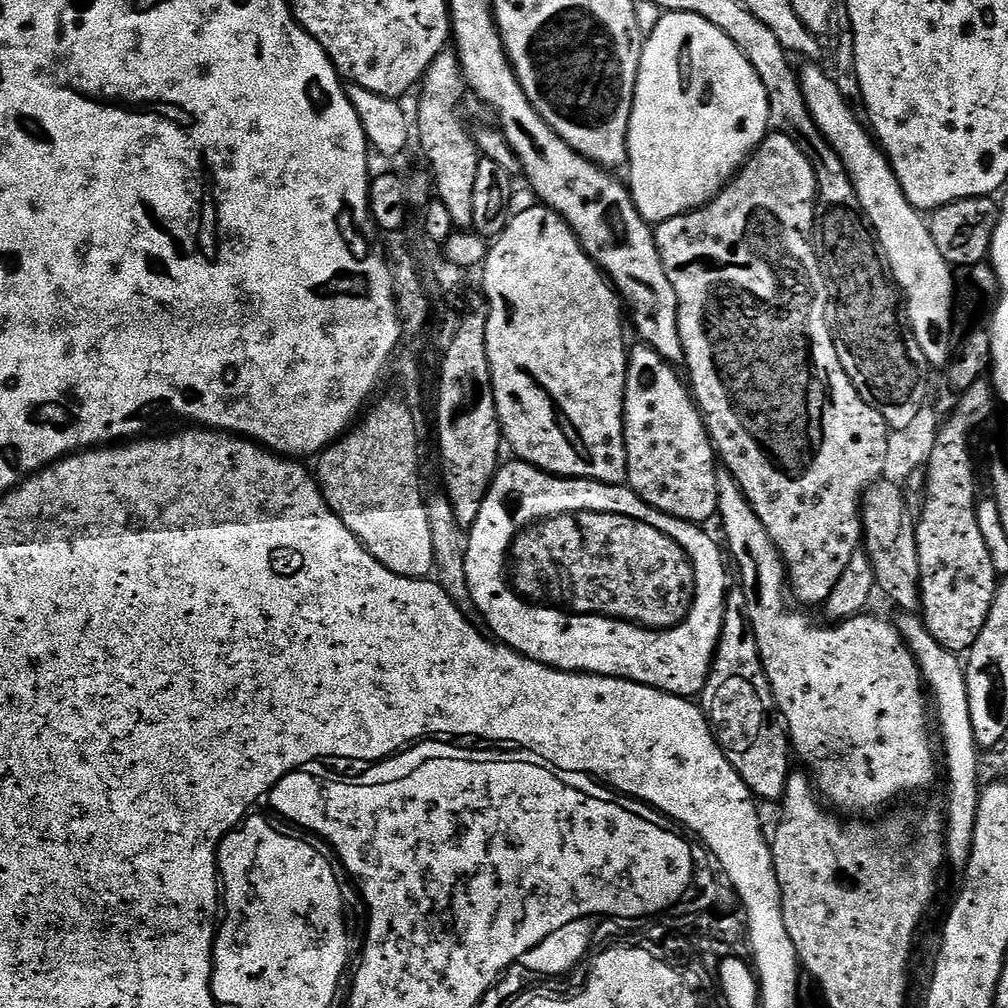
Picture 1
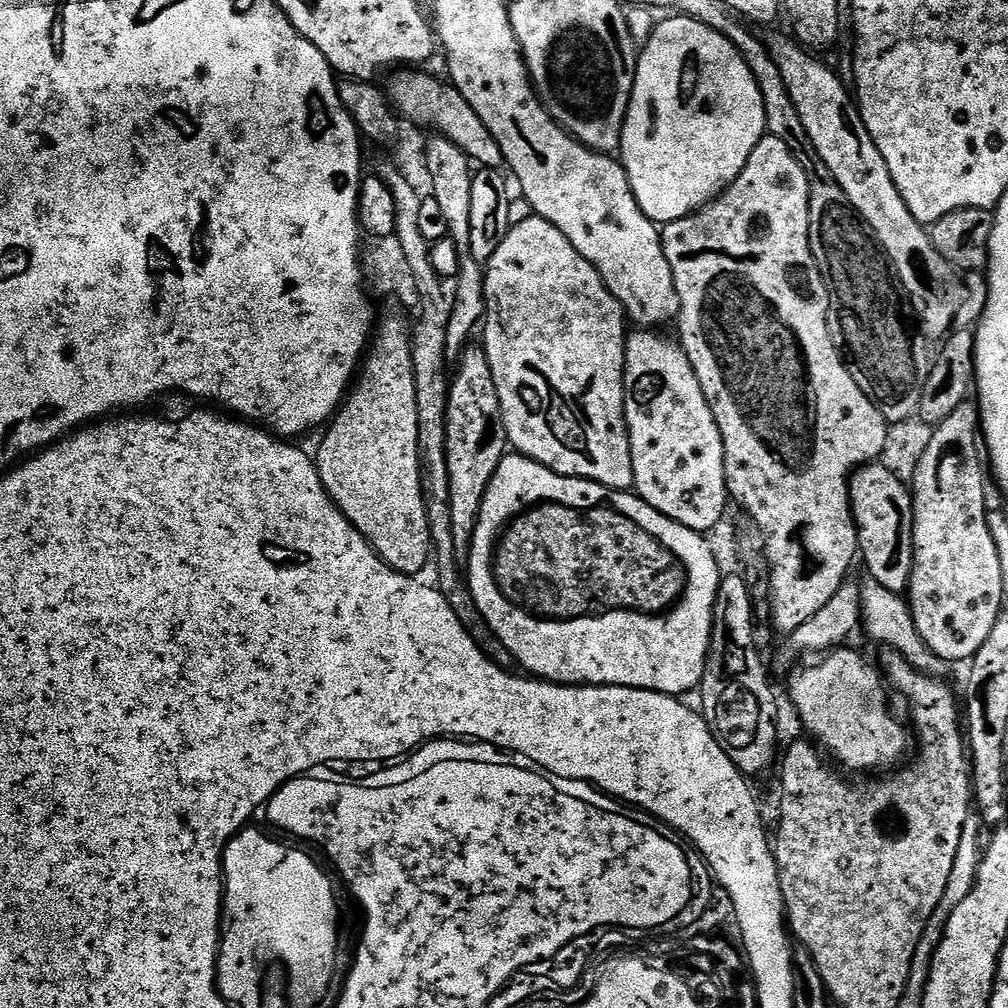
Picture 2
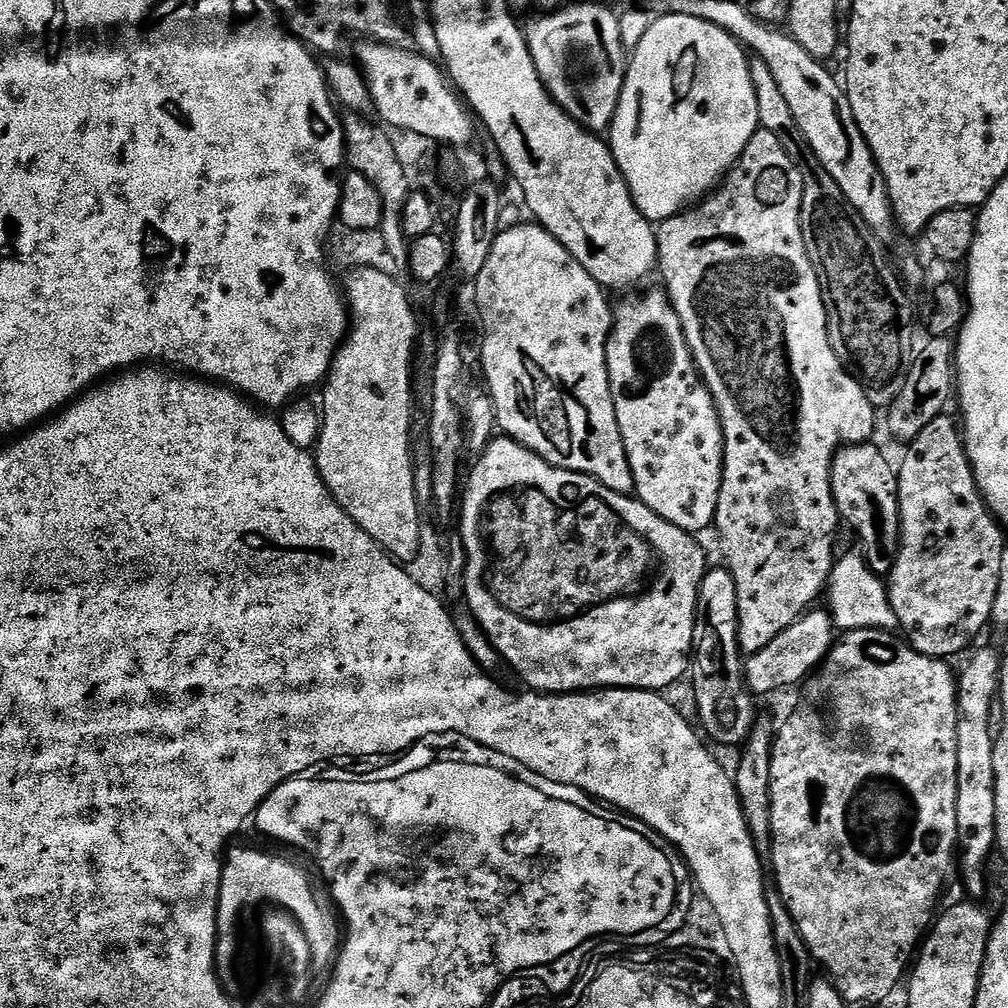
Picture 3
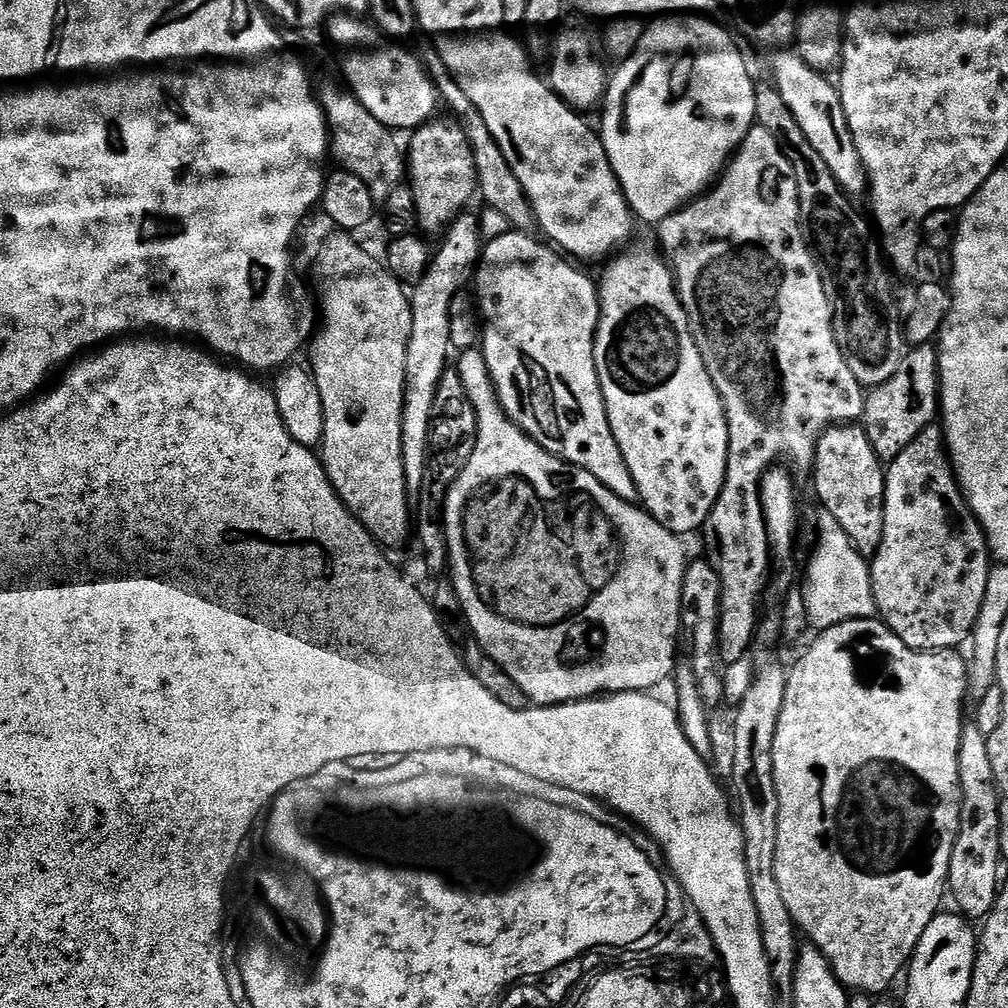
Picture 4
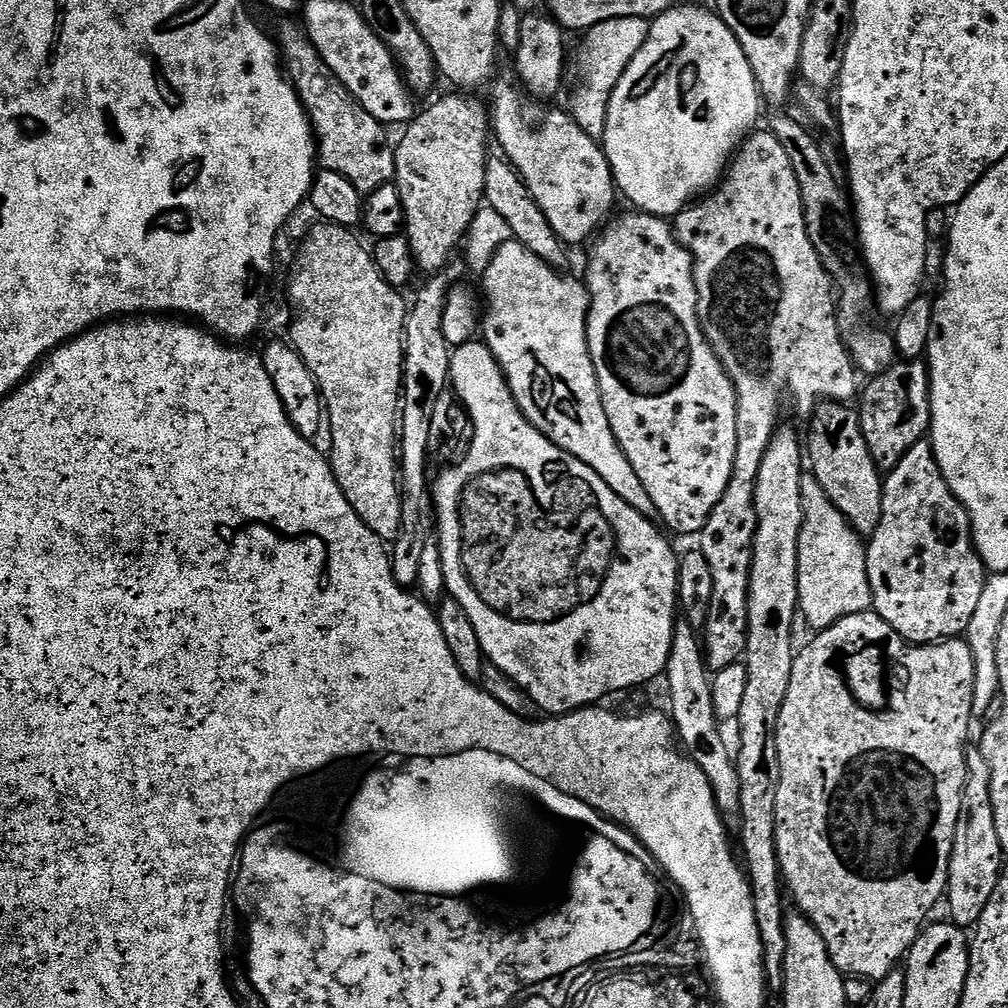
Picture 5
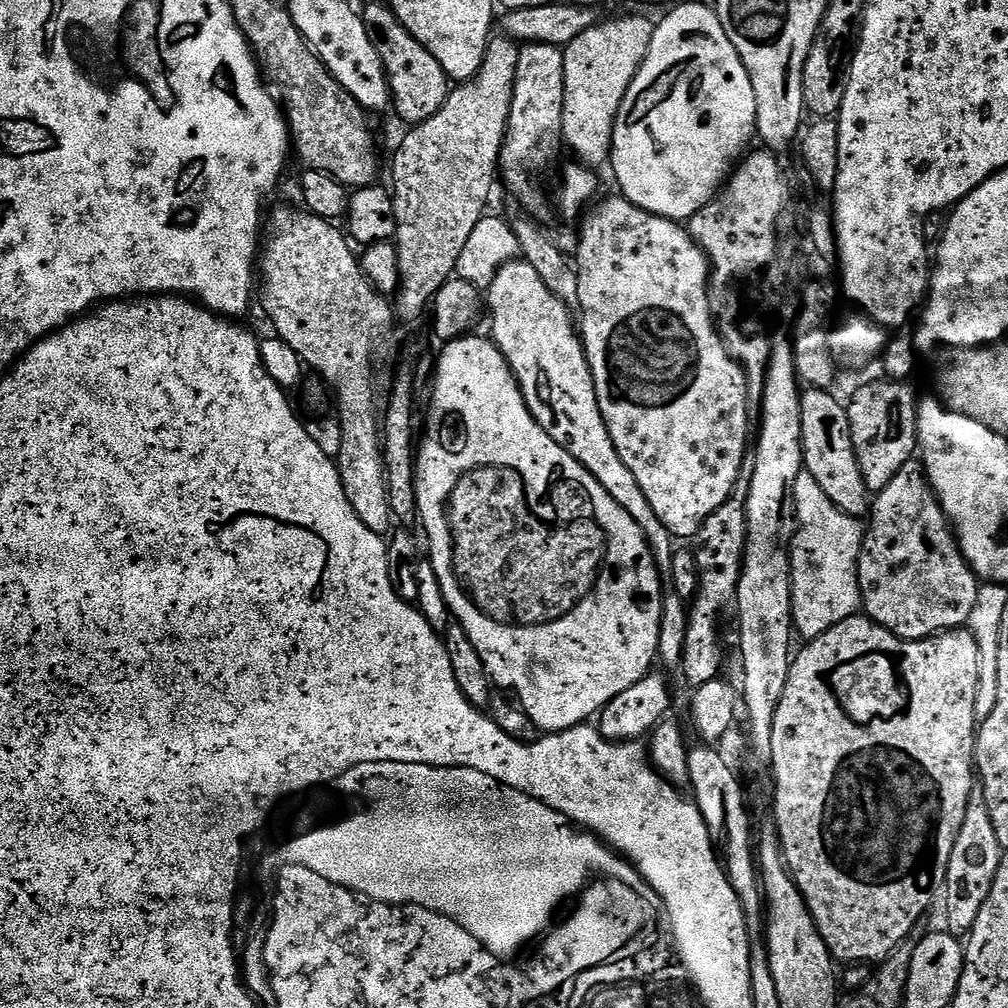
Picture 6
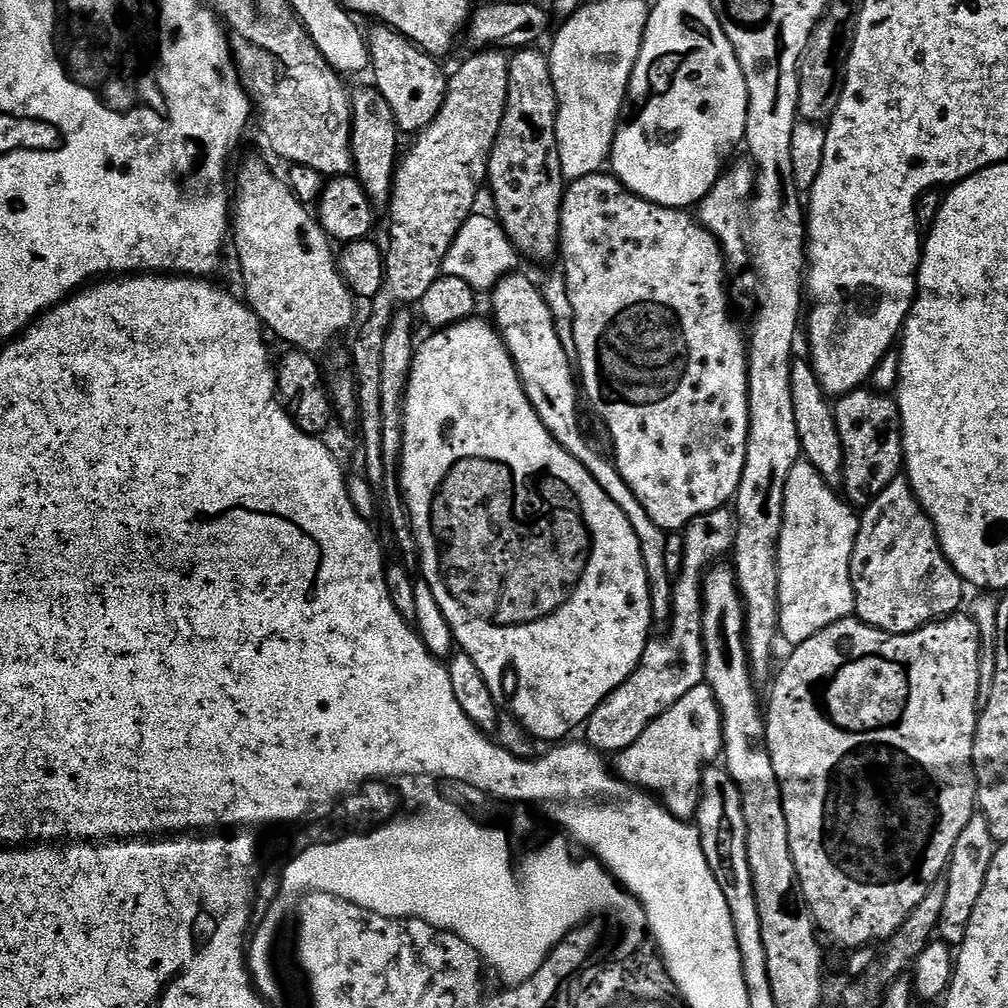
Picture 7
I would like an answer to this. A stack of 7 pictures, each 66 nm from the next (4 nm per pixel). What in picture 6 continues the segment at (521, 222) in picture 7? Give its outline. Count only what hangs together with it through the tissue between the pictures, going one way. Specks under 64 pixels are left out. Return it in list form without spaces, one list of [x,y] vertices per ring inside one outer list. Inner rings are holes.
[[[529,40],[519,45],[517,73],[514,74],[513,102],[510,106],[507,137],[500,154],[502,180],[520,199],[525,213],[543,217],[544,192],[536,185],[532,168],[540,168],[547,158],[547,148],[558,144],[564,114],[564,48],[547,40]]]

